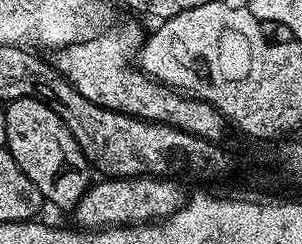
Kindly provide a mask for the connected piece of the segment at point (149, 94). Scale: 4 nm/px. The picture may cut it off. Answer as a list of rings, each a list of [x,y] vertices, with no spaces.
[[[122,26],[119,30],[108,30],[89,38],[87,42],[64,46],[53,55],[52,65],[73,84],[76,92],[92,100],[92,104],[100,104],[132,118],[162,122],[166,126],[175,126],[177,130],[197,134],[200,138],[217,139],[223,123],[216,107],[201,100],[195,101],[193,97],[165,86],[162,82],[155,82],[132,65],[144,41],[141,28]]]

